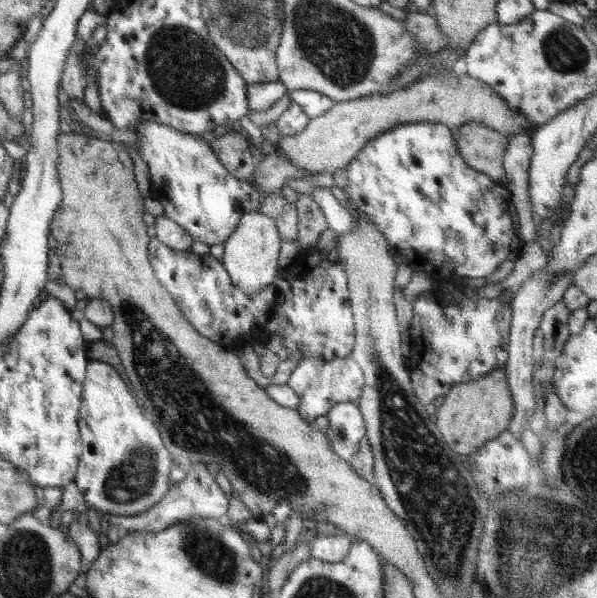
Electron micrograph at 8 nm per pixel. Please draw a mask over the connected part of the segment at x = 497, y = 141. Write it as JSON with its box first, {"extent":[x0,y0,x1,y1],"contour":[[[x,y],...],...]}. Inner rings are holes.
{"extent":[453,122,509,182],"contour":[[[465,122],[453,131],[460,156],[478,172],[505,182],[504,155],[509,137],[479,122]]]}

